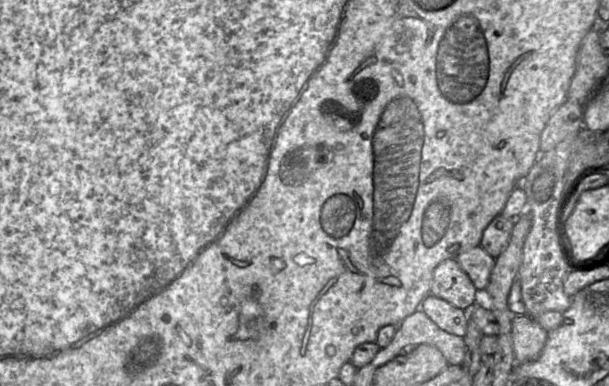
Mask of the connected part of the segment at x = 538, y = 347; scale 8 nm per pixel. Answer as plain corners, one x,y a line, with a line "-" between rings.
525,314
513,316
511,334
517,363
538,359
548,338
548,332

